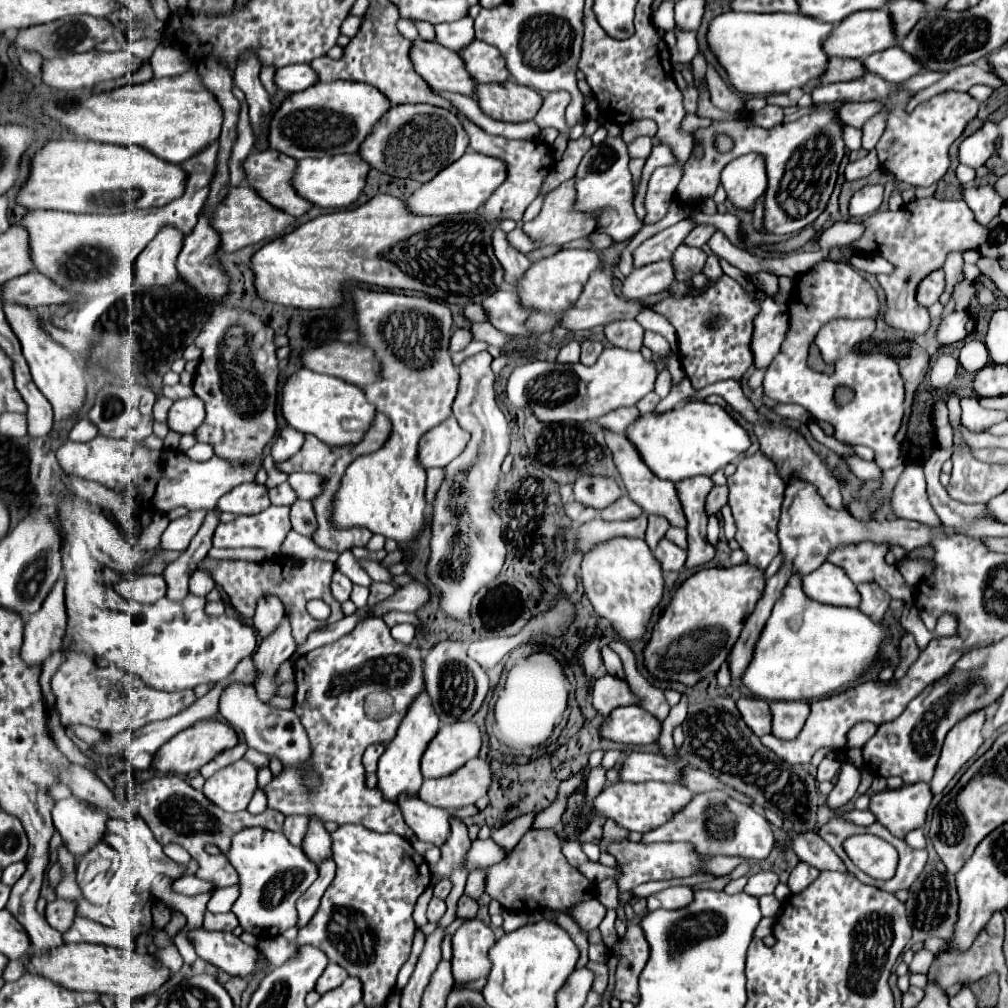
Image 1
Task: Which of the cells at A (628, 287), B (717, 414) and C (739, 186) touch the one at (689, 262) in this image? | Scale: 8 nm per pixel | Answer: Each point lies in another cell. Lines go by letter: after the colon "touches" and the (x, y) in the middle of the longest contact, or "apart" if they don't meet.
A: touches (673, 270)
B: apart
C: apart

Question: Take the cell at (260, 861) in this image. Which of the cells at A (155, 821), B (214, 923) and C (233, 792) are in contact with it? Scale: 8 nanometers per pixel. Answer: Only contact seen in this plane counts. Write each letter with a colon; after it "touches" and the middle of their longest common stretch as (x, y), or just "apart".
A: touches (230, 844)
B: touches (236, 917)
C: apart

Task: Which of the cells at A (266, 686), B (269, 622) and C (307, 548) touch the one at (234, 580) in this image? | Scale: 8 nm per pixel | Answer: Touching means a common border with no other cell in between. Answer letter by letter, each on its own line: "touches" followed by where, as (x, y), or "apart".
A: touches (291, 627)
B: touches (265, 595)
C: touches (307, 559)

